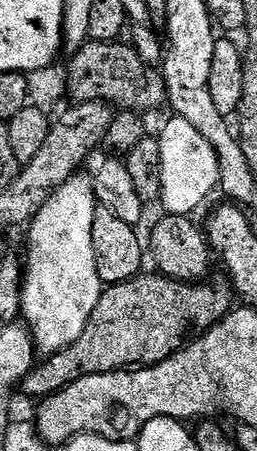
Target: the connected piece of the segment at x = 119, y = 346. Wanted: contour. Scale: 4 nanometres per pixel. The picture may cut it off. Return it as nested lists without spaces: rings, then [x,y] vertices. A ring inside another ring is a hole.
[[[156,272],[147,273],[121,285],[108,286],[95,311],[91,311],[91,319],[87,327],[83,327],[81,338],[63,351],[48,354],[42,365],[41,362],[34,364],[21,381],[20,392],[44,399],[87,375],[158,365],[186,344],[189,329],[208,331],[235,308],[235,293],[228,280],[190,283],[174,281]]]

